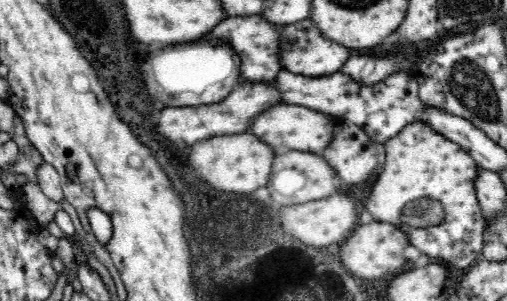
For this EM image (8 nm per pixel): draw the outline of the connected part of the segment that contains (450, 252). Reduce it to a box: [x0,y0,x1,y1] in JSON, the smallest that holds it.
[365,121,487,270]

